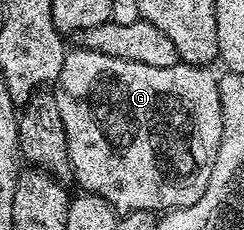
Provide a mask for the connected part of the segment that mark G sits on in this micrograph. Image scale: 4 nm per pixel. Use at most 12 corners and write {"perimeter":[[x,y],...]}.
{"perimeter":[[78,46],[53,89],[73,183],[187,208],[222,141],[219,77]]}

